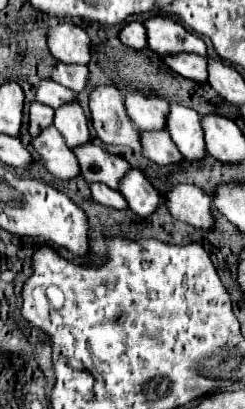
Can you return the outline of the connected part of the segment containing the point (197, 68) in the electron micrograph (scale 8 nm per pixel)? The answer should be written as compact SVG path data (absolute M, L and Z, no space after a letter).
M174 53L174 55L160 55L160 59L164 61L164 65L186 77L186 79L192 79L192 81L198 81L198 83L206 83L206 57L200 57L200 55L194 55L194 53Z

